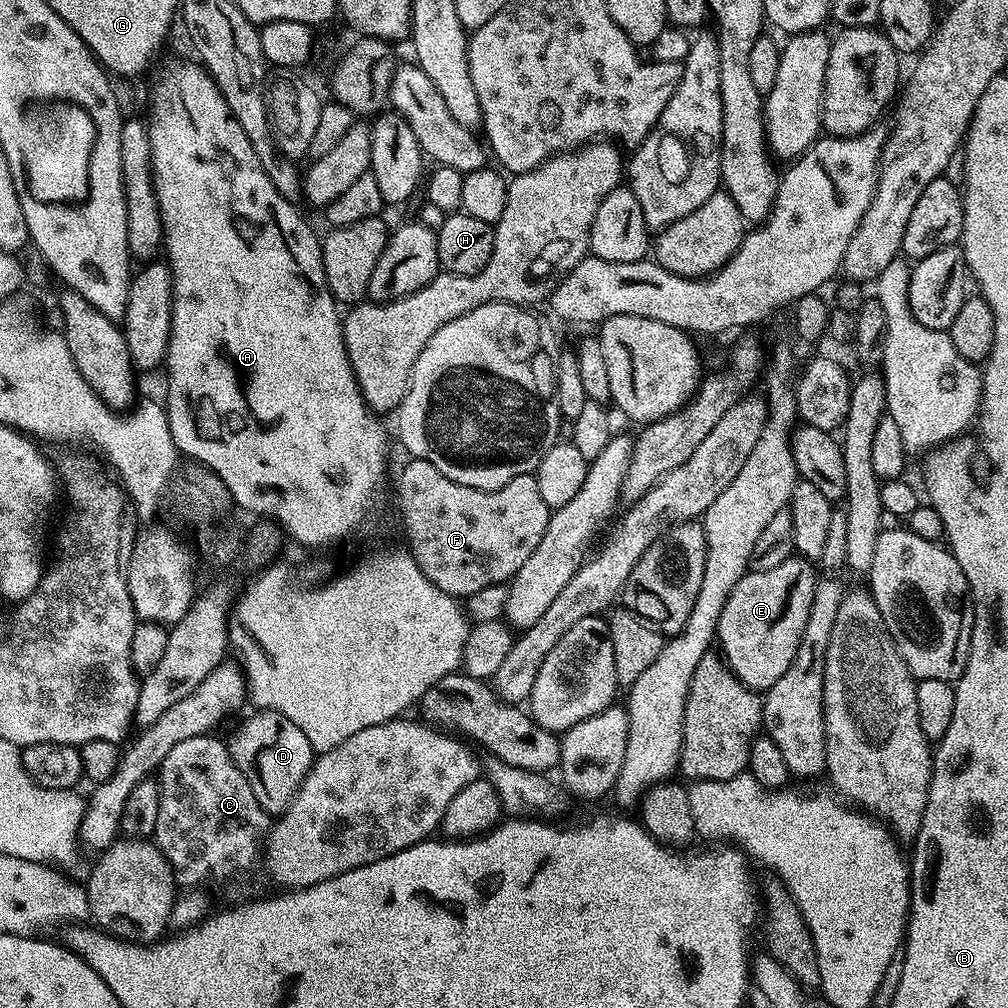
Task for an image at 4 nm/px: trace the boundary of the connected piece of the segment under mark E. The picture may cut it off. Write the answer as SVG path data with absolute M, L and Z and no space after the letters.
M794 554L786 562L782 562L782 566L774 566L774 570L750 570L740 579L738 586L730 590L730 596L726 598L726 604L722 606L722 614L718 618L714 640L728 669L747 688L767 690L774 686L774 682L778 682L778 678L782 678L782 674L786 674L790 662L794 662L798 642L802 642L802 630L806 630L806 618L810 618L810 602L814 598L817 575L817 569L809 561Z

